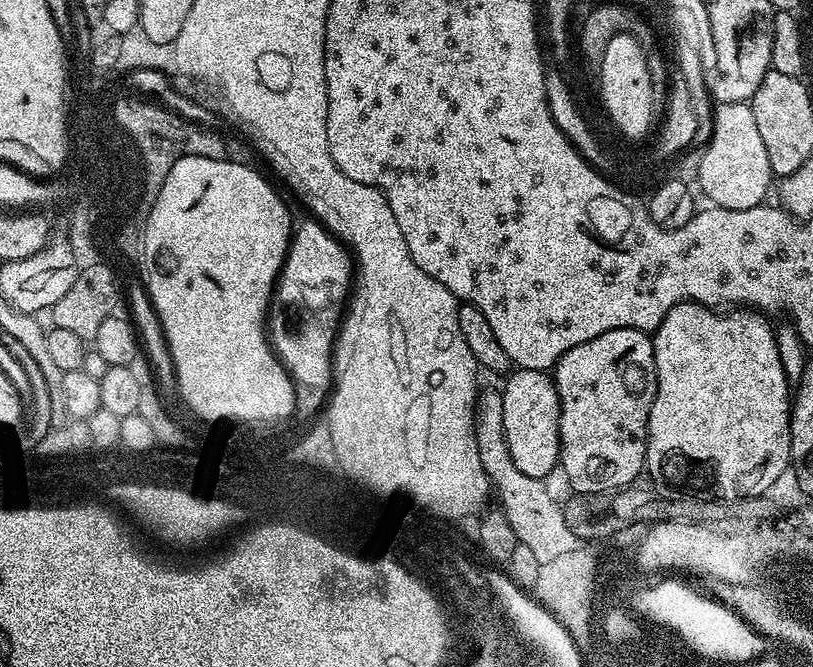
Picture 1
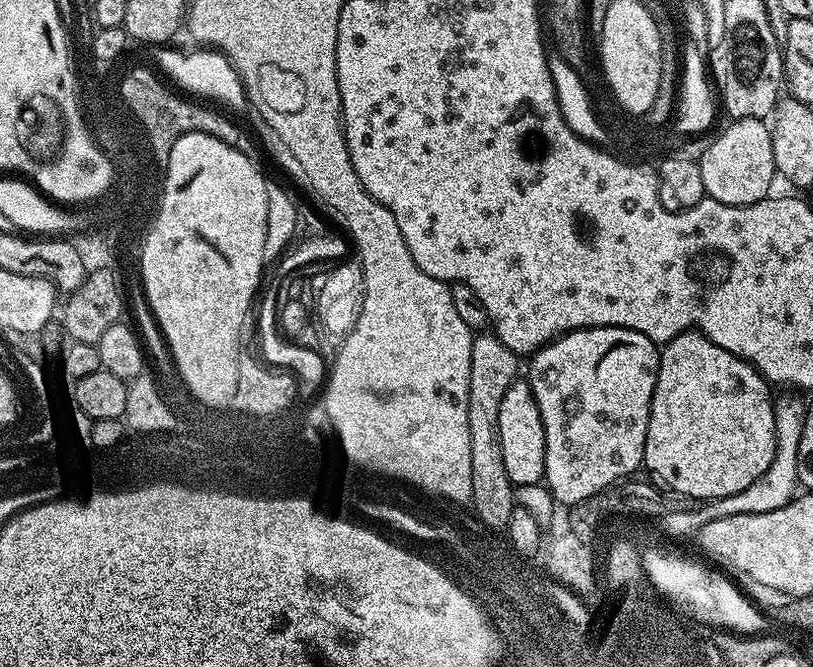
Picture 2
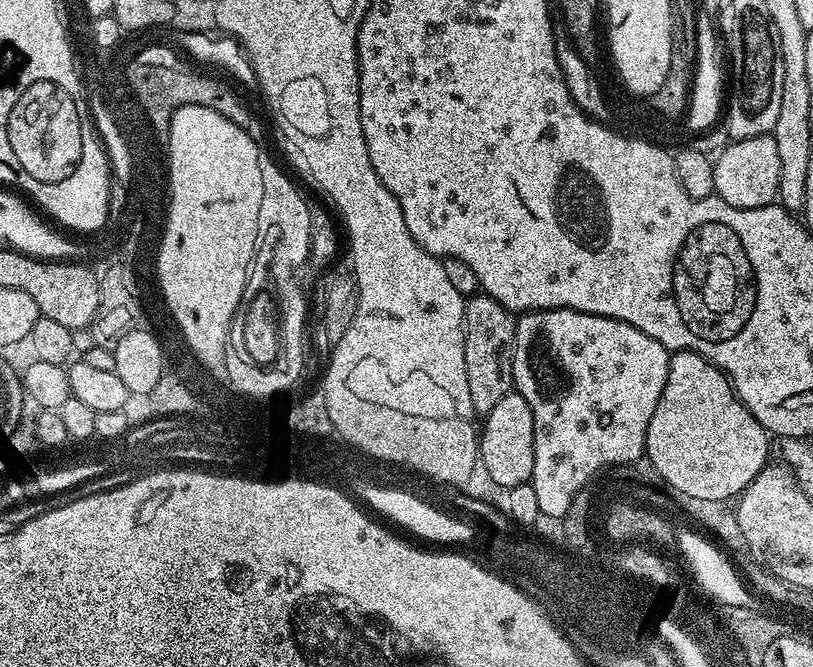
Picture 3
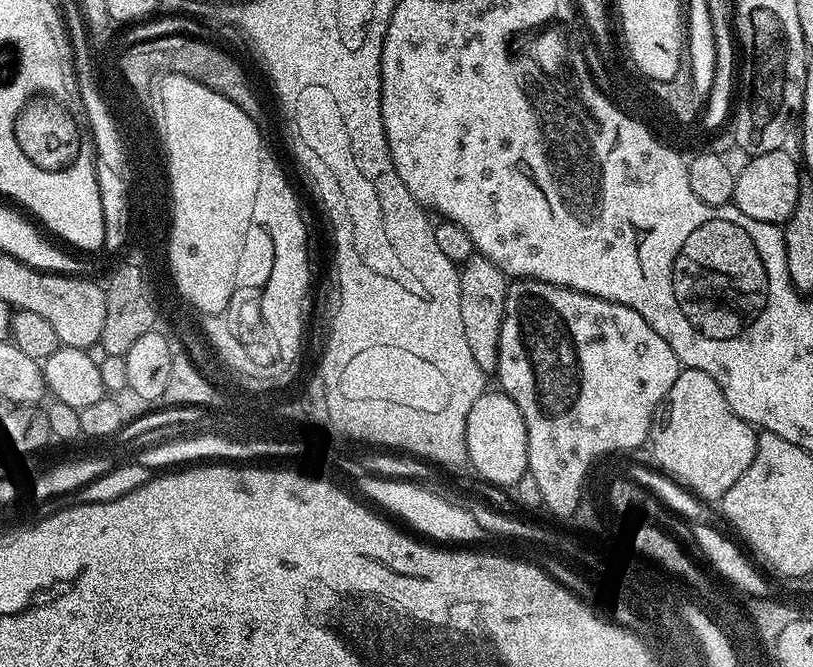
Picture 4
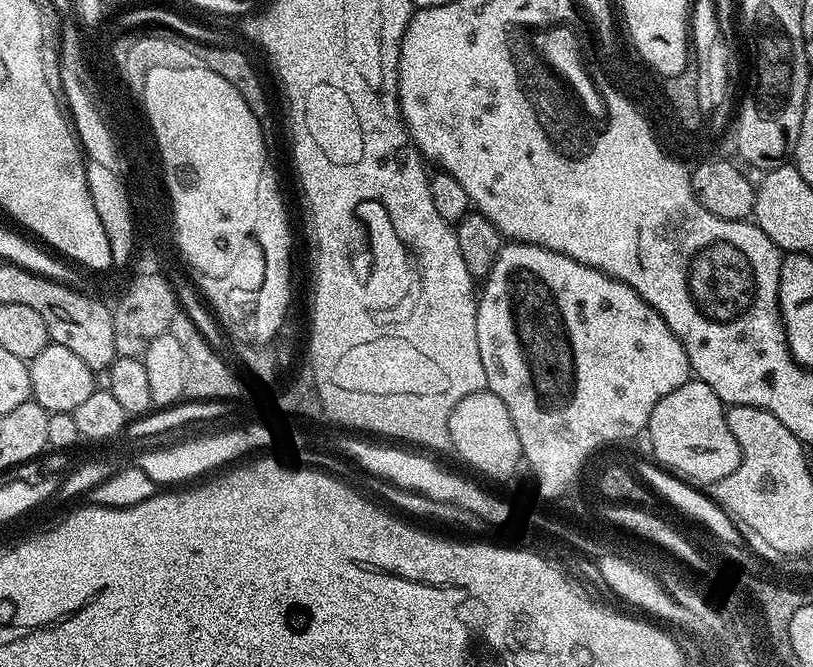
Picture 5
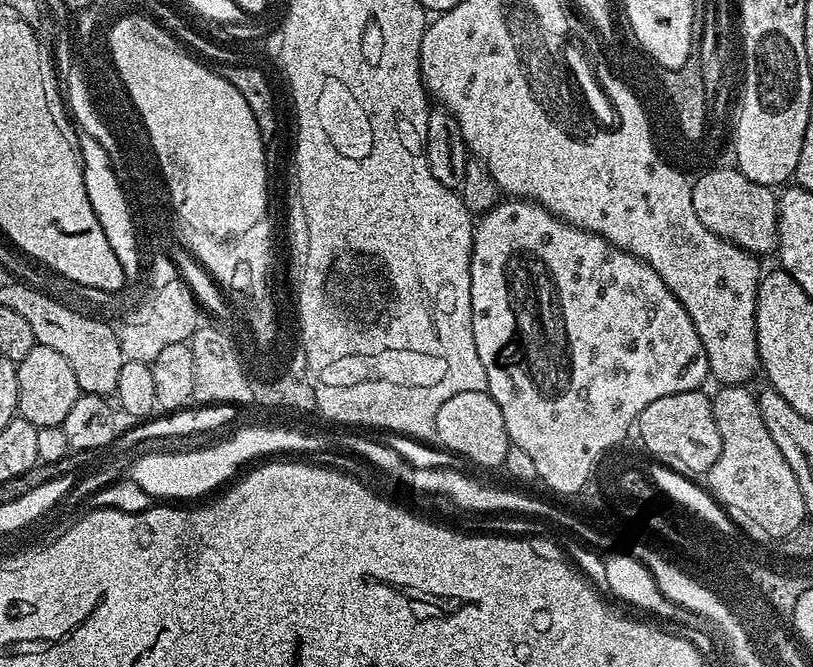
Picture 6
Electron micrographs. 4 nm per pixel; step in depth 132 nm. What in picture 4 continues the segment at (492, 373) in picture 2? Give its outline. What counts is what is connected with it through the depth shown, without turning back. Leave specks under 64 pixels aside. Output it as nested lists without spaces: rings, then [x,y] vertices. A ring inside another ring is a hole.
[[[473,254],[461,265],[459,276],[459,301],[461,303],[462,326],[465,327],[466,342],[473,351],[474,362],[484,373],[495,373],[498,346],[501,340],[502,318],[505,316],[505,294],[508,278],[504,272],[485,256]]]

